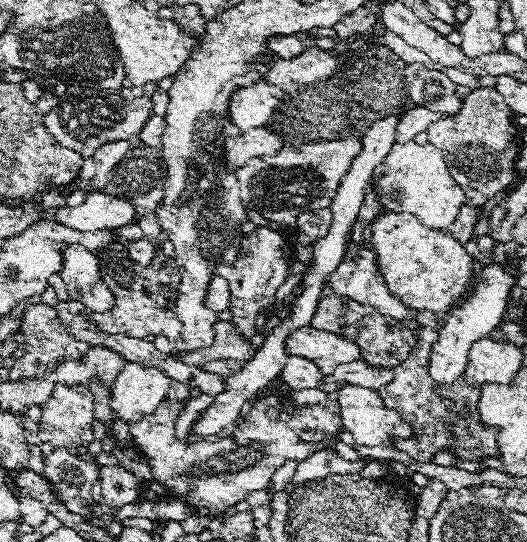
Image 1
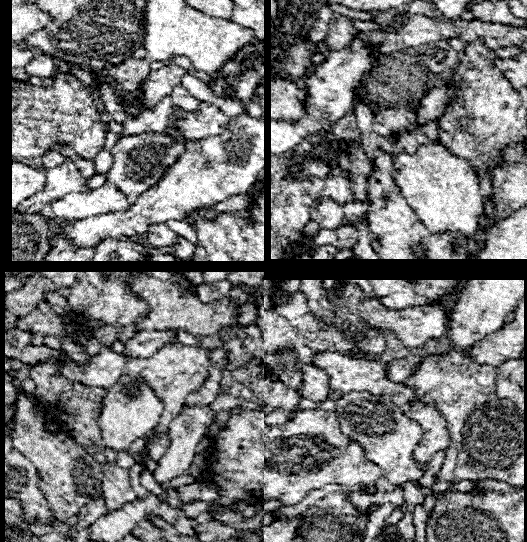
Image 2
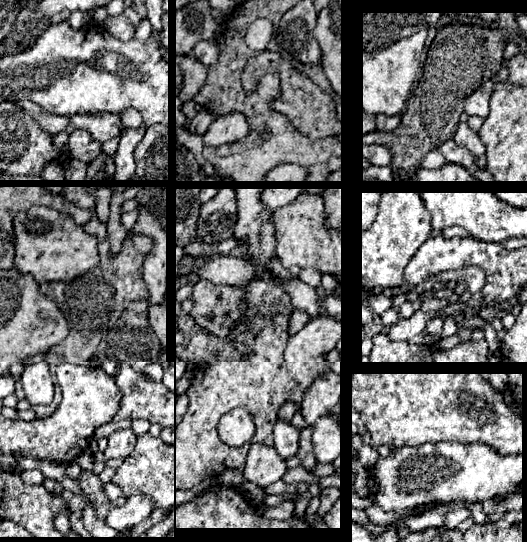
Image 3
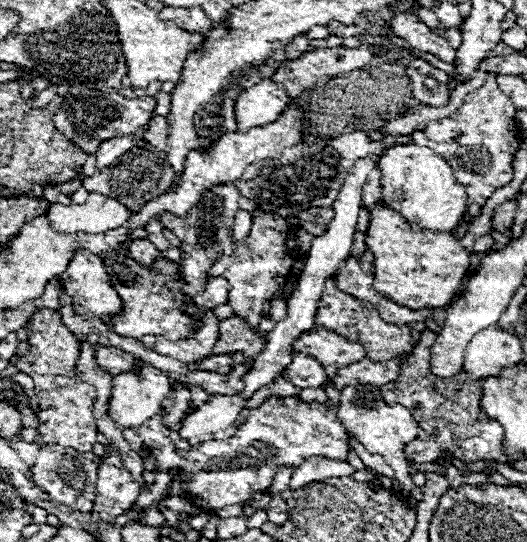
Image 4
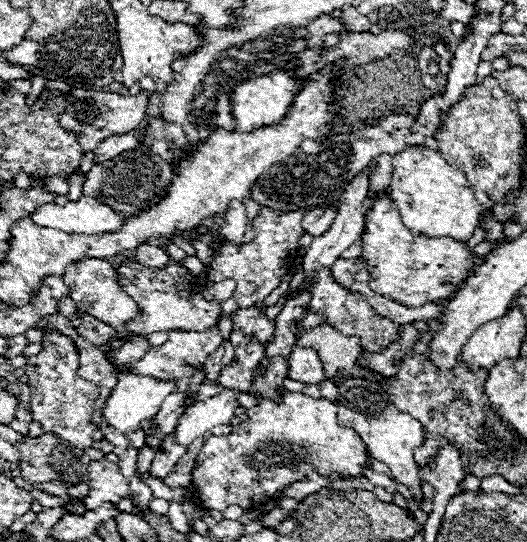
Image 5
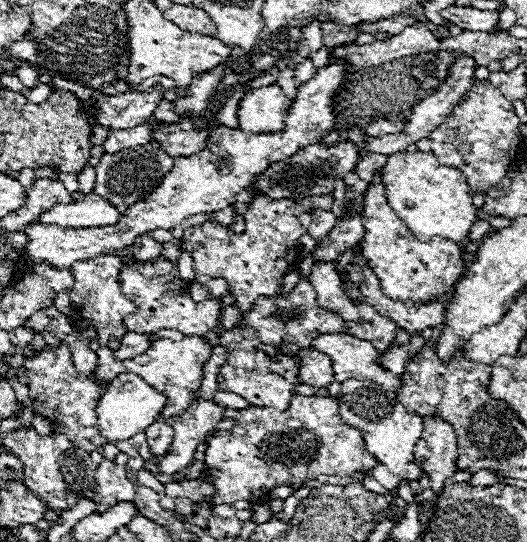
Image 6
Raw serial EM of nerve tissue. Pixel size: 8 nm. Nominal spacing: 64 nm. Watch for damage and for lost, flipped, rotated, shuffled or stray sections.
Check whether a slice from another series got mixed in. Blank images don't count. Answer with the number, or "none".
3

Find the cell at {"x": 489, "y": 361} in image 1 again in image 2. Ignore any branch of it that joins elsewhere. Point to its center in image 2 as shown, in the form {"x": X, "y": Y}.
{"x": 506, "y": 345}

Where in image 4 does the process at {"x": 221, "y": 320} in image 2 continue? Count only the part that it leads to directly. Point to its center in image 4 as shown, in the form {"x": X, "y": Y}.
{"x": 153, "y": 302}

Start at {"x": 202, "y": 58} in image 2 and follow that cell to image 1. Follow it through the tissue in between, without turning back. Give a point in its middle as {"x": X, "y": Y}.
{"x": 151, "y": 48}

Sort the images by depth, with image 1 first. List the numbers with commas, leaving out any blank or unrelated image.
1, 4, 5, 6, 2

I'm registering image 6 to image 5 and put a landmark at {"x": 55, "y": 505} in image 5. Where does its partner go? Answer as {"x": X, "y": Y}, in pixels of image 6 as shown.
{"x": 64, "y": 514}

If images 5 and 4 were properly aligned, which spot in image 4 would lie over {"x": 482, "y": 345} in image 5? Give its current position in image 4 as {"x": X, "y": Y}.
{"x": 482, "y": 348}

